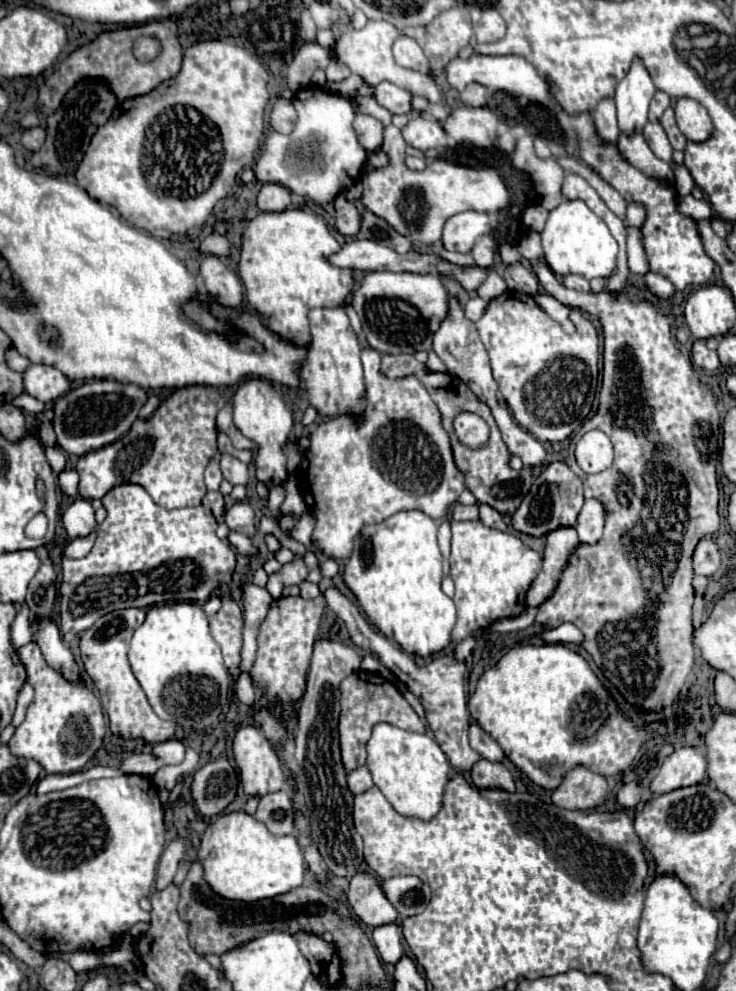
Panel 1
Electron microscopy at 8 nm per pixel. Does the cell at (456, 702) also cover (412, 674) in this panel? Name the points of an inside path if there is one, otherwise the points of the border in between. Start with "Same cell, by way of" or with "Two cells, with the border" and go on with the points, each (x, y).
Same cell, by way of (456, 701)

